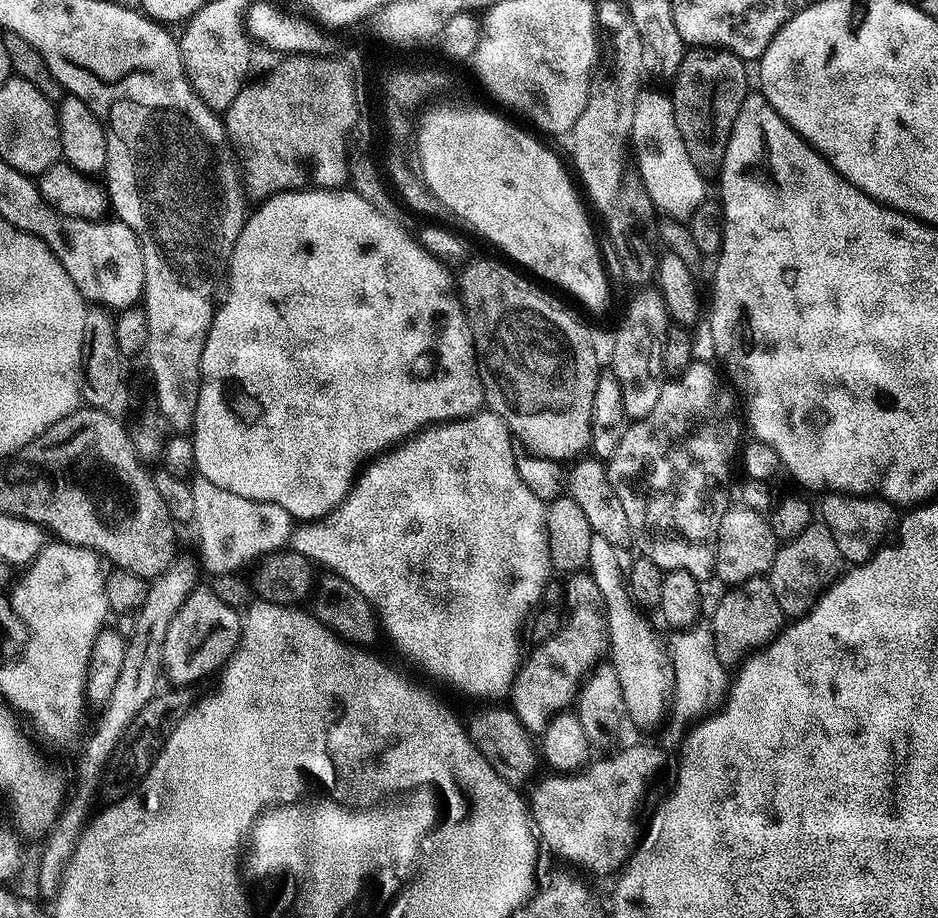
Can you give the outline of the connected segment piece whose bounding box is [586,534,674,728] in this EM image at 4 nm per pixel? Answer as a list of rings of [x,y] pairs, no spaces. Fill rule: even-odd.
[[[593,535],[588,547],[587,571],[598,586],[598,594],[602,594],[604,617],[608,619],[607,655],[611,668],[618,678],[620,687],[620,703],[623,711],[636,724],[648,728],[660,719],[665,719],[672,699],[674,686],[674,670],[672,660],[668,657],[667,647],[656,637],[652,624],[647,620],[635,600],[628,593],[626,583],[626,568],[620,565],[621,553],[606,539]],[[644,615],[644,616],[643,616]]]

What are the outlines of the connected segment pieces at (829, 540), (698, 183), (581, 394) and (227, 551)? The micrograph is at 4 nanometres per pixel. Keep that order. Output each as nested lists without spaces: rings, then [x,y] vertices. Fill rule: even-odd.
[[[813,522],[806,526],[806,530],[802,530],[802,534],[793,540],[783,541],[777,547],[776,557],[766,579],[785,617],[799,618],[808,615],[808,611],[820,601],[820,595],[840,579],[845,564],[846,561],[834,543],[834,534],[830,534],[823,522]]]
[[[641,90],[637,94],[630,144],[633,149],[636,147],[634,161],[655,211],[667,219],[688,222],[700,204],[706,200],[706,180],[696,169],[694,162],[690,162],[690,154],[686,154],[686,142],[682,142],[682,134],[674,122],[672,97],[667,91]]]
[[[476,260],[473,264],[465,263],[459,269],[460,276],[458,272],[458,295],[472,330],[476,370],[485,405],[503,419],[515,441],[519,445],[521,443],[529,455],[559,462],[566,462],[572,457],[575,459],[589,449],[592,441],[594,391],[602,371],[596,348],[587,330],[580,325],[579,318],[570,309],[544,296],[539,283],[533,282],[515,267],[504,264],[496,260]]]
[[[202,475],[191,481],[190,489],[194,498],[192,522],[198,528],[202,556],[209,570],[216,571],[216,574],[239,571],[250,560],[255,561],[283,549],[293,537],[293,518],[278,503],[244,498],[234,491],[214,485]]]

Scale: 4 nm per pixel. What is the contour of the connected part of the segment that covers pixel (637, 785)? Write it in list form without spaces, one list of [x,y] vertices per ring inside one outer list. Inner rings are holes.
[[[632,744],[605,760],[593,759],[583,770],[575,774],[548,774],[530,796],[530,819],[539,839],[556,856],[569,860],[572,864],[581,864],[588,872],[596,876],[608,876],[619,873],[628,863],[638,843],[636,815],[640,812],[640,803],[652,784],[652,779],[664,768],[664,752],[652,744]]]

